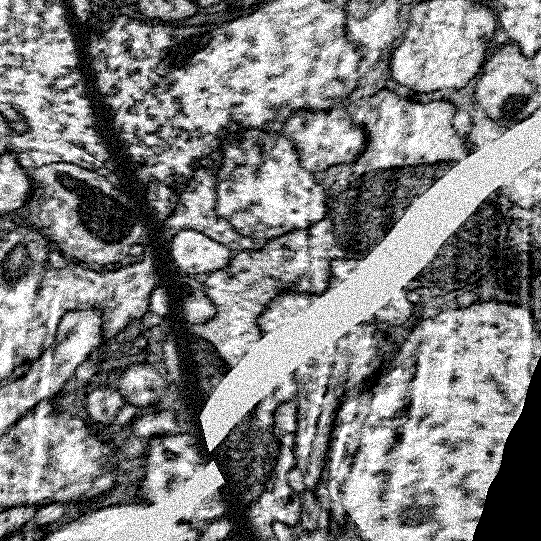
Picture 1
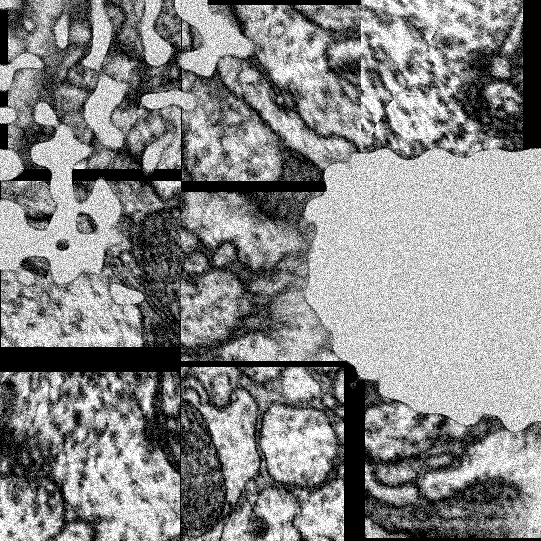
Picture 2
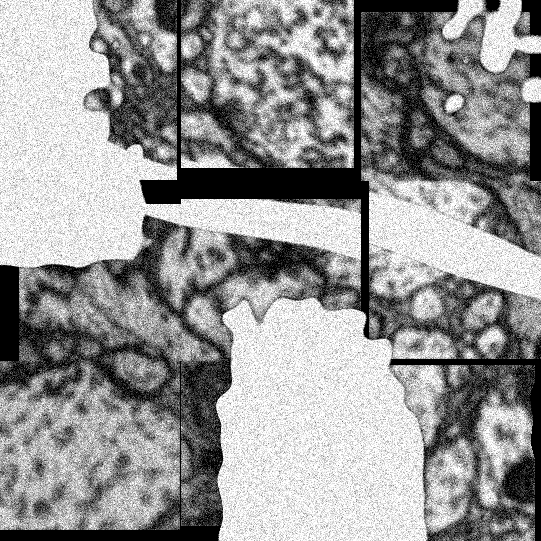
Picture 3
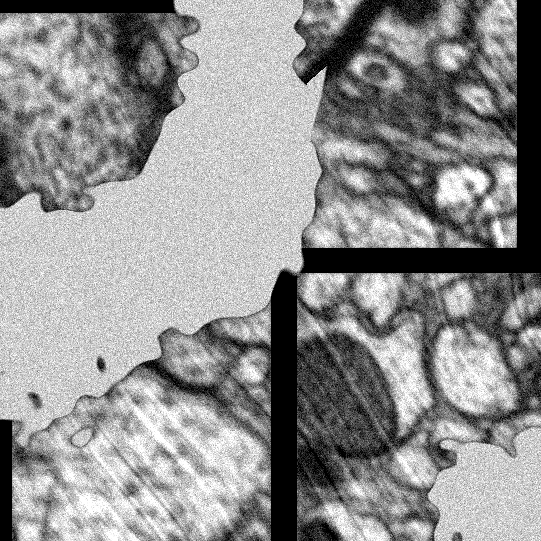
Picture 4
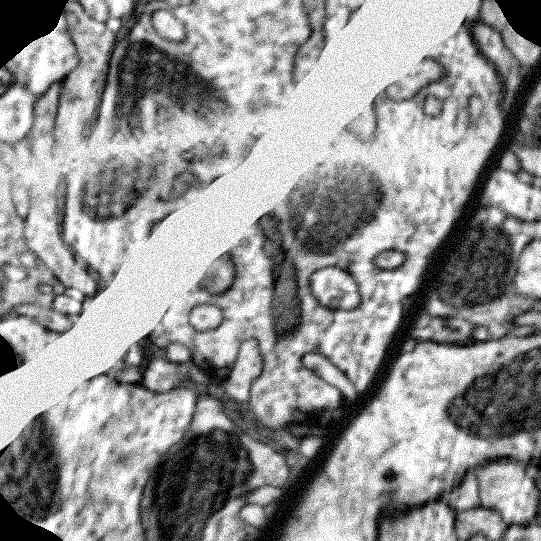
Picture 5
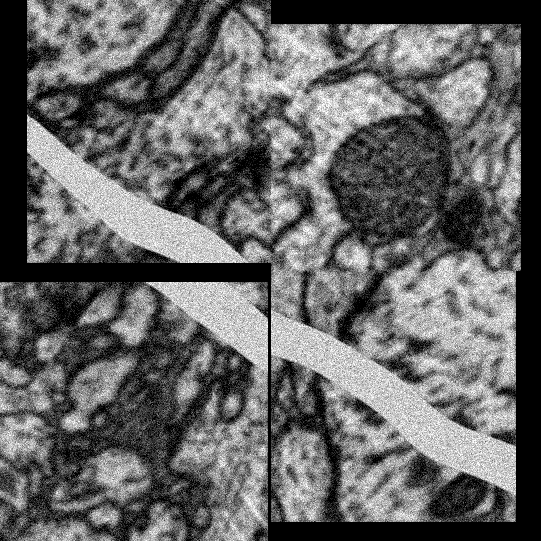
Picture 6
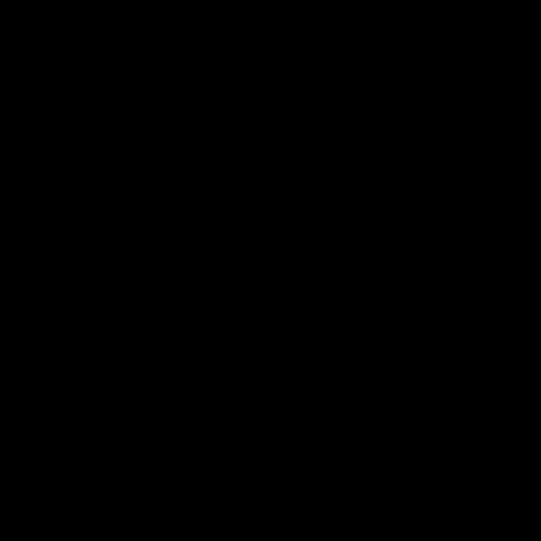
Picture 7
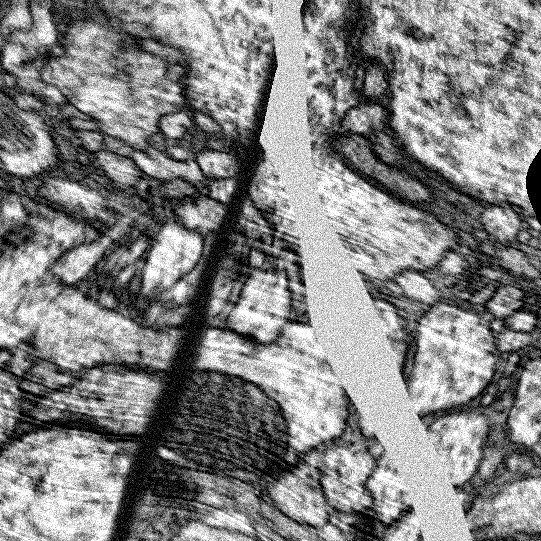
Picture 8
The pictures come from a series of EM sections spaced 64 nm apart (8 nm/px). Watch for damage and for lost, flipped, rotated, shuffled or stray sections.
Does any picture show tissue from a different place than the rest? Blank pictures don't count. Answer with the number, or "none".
5

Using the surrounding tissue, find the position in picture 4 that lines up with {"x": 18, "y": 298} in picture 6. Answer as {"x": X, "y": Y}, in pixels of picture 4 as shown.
{"x": 7, "y": 94}

